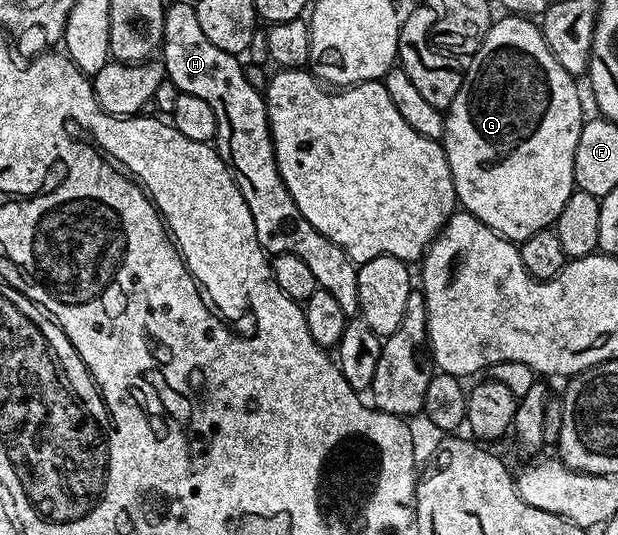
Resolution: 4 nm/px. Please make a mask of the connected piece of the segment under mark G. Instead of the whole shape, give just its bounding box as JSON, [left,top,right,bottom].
[442,16,586,240]

